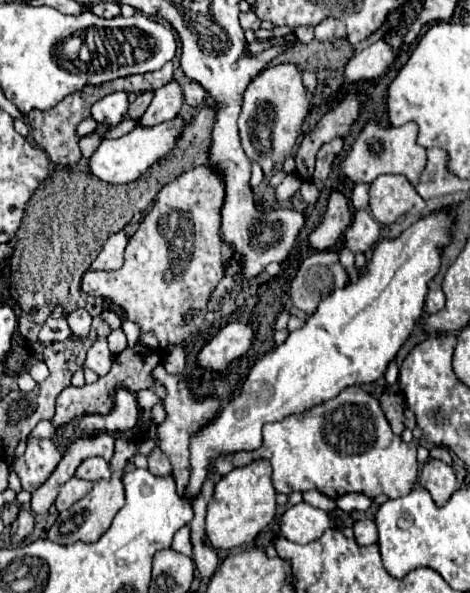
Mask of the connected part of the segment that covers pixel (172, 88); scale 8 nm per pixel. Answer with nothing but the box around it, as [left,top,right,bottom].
[139,81,183,127]

